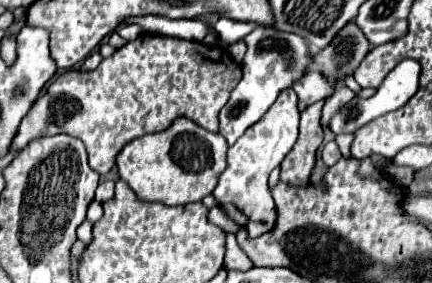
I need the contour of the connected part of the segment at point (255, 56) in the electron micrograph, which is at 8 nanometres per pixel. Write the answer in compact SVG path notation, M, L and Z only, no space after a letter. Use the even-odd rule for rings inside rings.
M256 28L250 32L244 42L248 44L248 52L242 60L242 80L232 90L230 100L220 110L220 134L226 138L228 144L234 144L248 126L258 122L270 104L274 104L280 90L292 86L292 82L306 70L308 66L308 46L302 38L290 32L278 32L274 28Z

